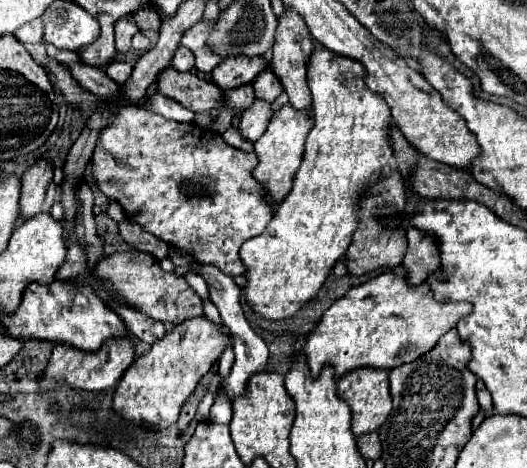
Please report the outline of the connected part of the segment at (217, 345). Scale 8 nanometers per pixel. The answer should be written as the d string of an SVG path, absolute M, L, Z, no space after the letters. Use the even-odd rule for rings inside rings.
M193 317L175 325L165 333L165 337L161 337L161 341L155 341L145 355L137 357L121 377L113 399L115 411L121 413L125 421L149 425L153 429L173 425L185 399L193 393L199 379L213 367L227 347L231 347L231 333L223 323Z

